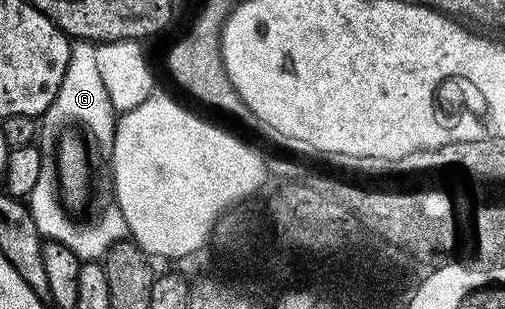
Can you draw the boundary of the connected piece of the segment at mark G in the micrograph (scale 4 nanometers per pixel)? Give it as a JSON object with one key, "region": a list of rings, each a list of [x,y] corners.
{"region":[[[83,39],[72,41],[69,64],[66,65],[65,77],[61,82],[61,88],[58,89],[58,96],[39,120],[37,144],[42,152],[40,178],[27,203],[39,234],[46,241],[63,244],[82,262],[102,259],[113,244],[126,241],[130,233],[127,222],[118,210],[105,215],[102,220],[93,222],[79,222],[69,218],[61,206],[61,191],[58,187],[58,142],[67,126],[81,126],[87,130],[97,147],[103,149],[103,152],[110,151],[114,146],[118,117],[113,102],[109,99],[109,92],[102,83],[96,45]]]}

